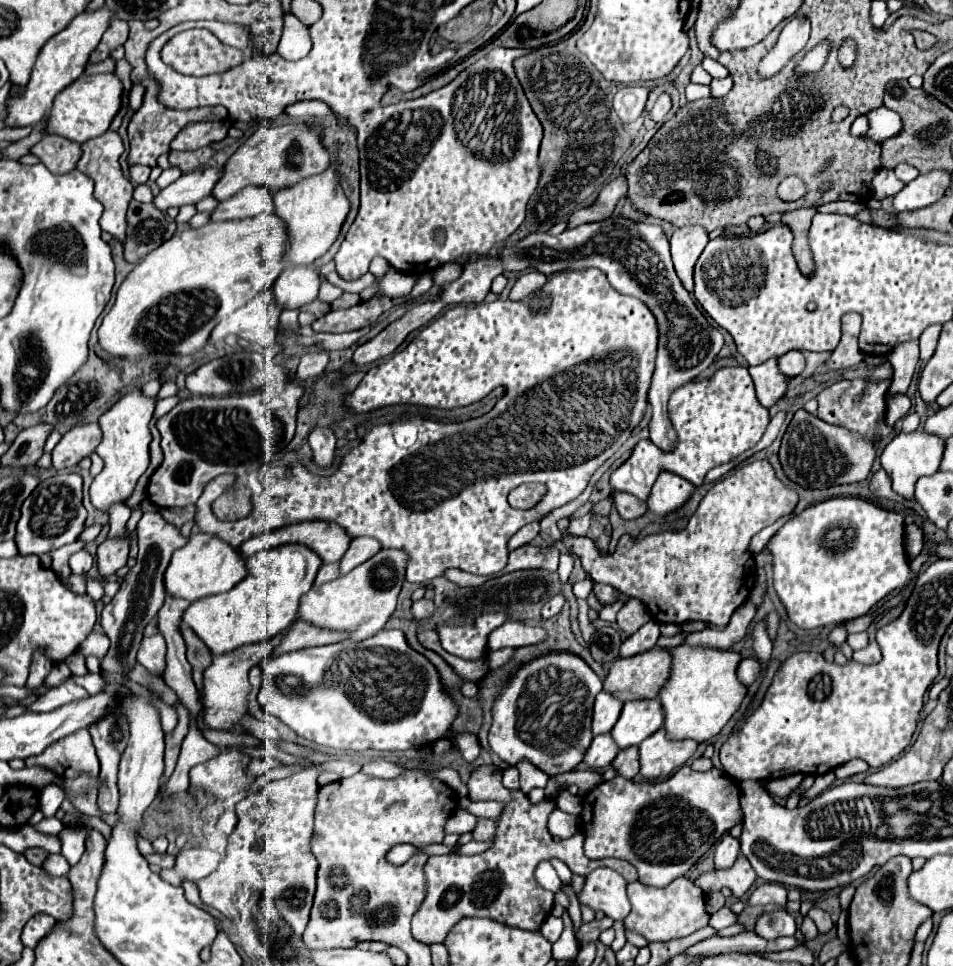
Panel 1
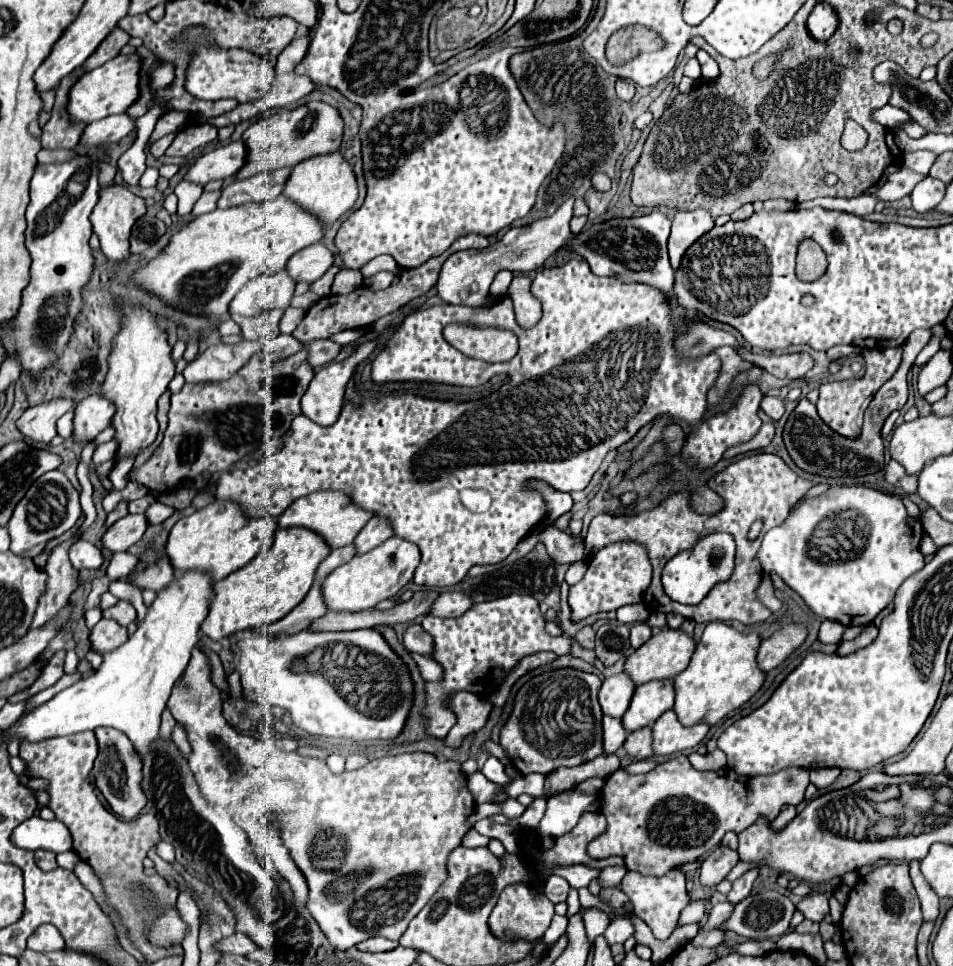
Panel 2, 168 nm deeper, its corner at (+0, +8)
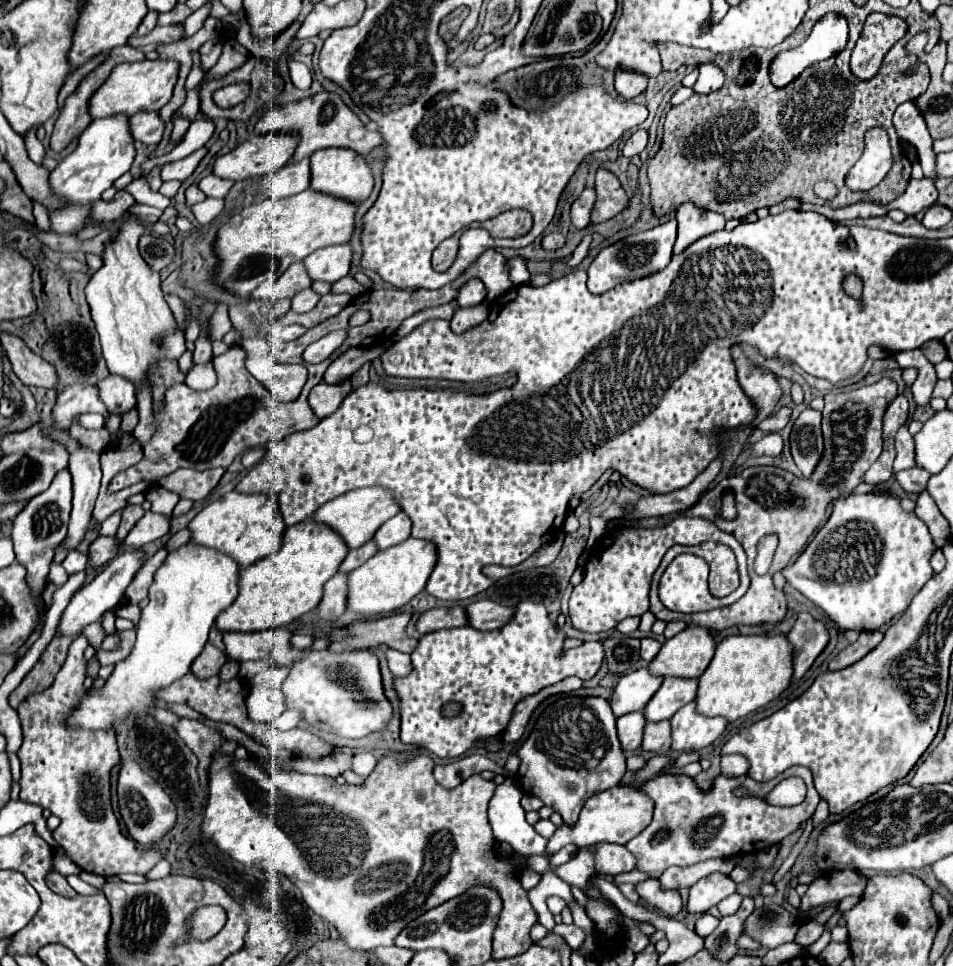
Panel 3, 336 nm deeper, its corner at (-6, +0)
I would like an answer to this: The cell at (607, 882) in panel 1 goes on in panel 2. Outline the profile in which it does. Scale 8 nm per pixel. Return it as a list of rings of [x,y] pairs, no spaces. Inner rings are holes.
[[[608,867],[600,873],[598,879],[602,887],[612,887],[612,885],[620,885],[624,875],[626,875],[626,867]]]

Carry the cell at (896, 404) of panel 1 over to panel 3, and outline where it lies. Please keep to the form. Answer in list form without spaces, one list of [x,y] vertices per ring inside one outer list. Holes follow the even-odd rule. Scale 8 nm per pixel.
[[[902,425],[894,437],[894,449],[896,449],[896,459],[894,459],[894,473],[902,469],[910,469],[914,465],[914,439],[908,433],[908,427]]]

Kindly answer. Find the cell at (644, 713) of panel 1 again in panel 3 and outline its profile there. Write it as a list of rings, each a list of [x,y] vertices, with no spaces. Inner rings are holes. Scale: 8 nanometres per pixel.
[[[666,677],[664,683],[660,685],[660,689],[654,693],[654,697],[648,701],[648,705],[644,709],[646,721],[656,723],[656,721],[670,719],[680,707],[694,701],[696,687],[698,687],[696,679]]]

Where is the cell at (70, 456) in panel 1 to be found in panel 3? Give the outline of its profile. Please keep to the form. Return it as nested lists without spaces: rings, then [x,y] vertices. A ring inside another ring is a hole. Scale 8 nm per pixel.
[[[108,375],[104,381],[98,383],[100,391],[100,401],[106,405],[108,415],[124,415],[128,409],[136,407],[134,399],[134,385],[118,375]]]

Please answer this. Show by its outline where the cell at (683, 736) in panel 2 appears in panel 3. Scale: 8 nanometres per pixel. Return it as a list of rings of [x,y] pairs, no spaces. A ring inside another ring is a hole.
[[[688,703],[682,709],[678,709],[676,715],[670,719],[672,723],[670,749],[676,753],[700,751],[712,745],[728,725],[724,717],[704,717],[696,713],[694,707],[696,707],[694,703]]]

